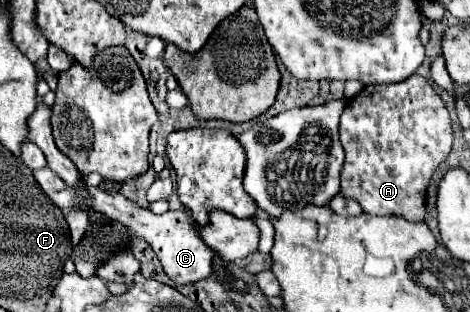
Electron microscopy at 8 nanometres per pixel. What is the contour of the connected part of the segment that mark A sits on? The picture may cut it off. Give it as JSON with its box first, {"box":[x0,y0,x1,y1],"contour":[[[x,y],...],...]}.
{"box":[339,75,451,221],"contour":[[[411,75],[409,79],[405,81],[399,81],[395,85],[365,85],[345,107],[343,115],[341,115],[341,127],[339,127],[339,133],[341,133],[341,143],[343,143],[343,149],[345,149],[345,165],[343,165],[343,173],[341,173],[341,193],[347,197],[347,199],[353,199],[361,205],[361,209],[369,215],[399,215],[407,221],[425,221],[427,217],[427,205],[425,205],[425,195],[427,195],[427,187],[431,183],[431,177],[437,169],[437,165],[441,165],[449,151],[451,151],[451,121],[449,121],[449,113],[445,109],[445,103],[441,101],[441,97],[437,95],[437,91],[431,87],[431,83],[427,83],[427,79],[423,79],[421,75]]]}

